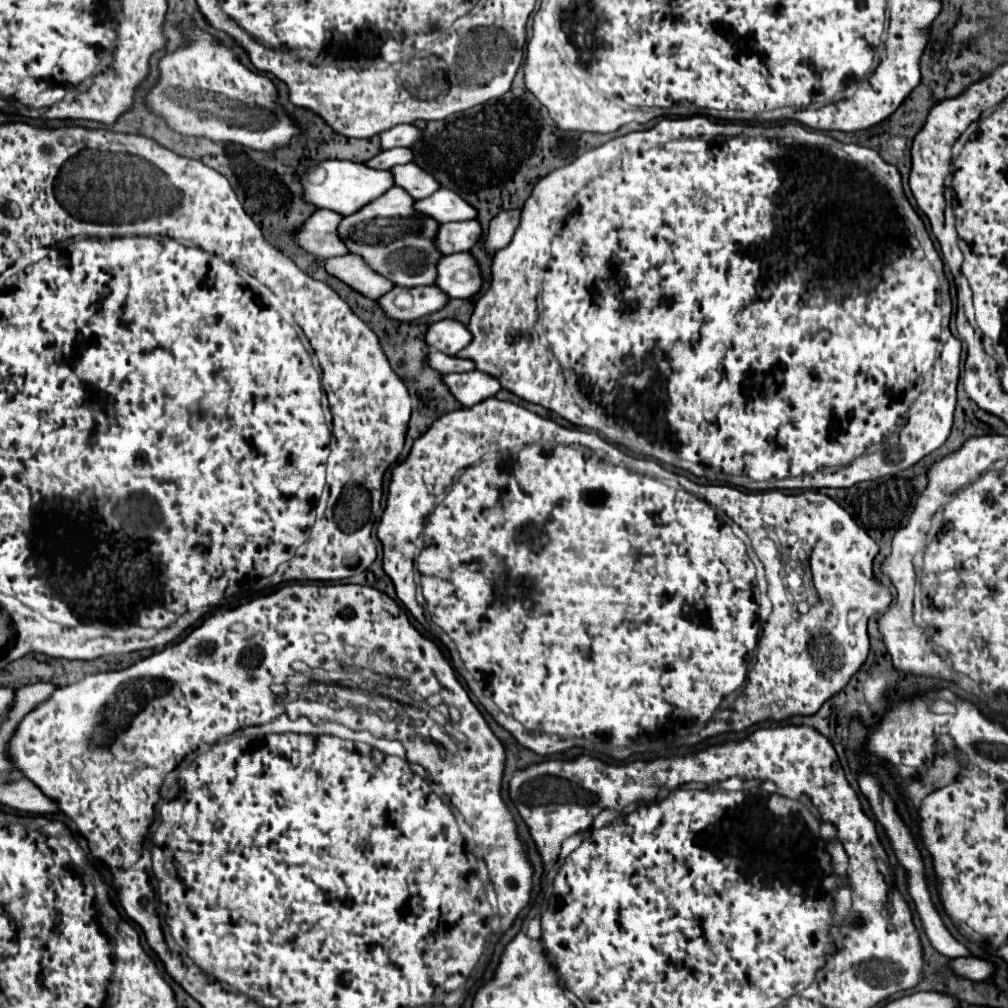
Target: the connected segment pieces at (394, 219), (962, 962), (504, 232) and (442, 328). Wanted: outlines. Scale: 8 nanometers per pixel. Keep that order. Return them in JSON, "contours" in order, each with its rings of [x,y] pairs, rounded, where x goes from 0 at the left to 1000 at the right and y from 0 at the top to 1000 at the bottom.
{"contours":[[[[388,187],[356,210],[342,214],[336,224],[336,234],[344,242],[346,250],[356,252],[364,258],[364,262],[386,276],[392,284],[426,284],[432,282],[434,274],[434,258],[439,252],[432,246],[432,230],[436,222],[412,210],[412,200],[400,187]]],[[[959,948],[959,950],[947,950],[943,954],[943,960],[947,962],[947,966],[951,968],[957,968],[961,972],[967,972],[967,974],[973,974],[973,972],[979,972],[987,966],[987,956],[977,952],[977,950],[967,950],[967,948]]],[[[509,206],[509,208],[499,208],[495,210],[487,222],[485,222],[485,232],[483,232],[483,238],[481,238],[481,248],[491,252],[495,246],[501,246],[507,236],[509,236],[509,230],[511,226],[515,224],[515,212],[517,208],[515,206]]],[[[443,315],[428,321],[422,337],[428,345],[445,353],[453,353],[455,347],[459,347],[467,339],[467,329],[459,319]]]]}

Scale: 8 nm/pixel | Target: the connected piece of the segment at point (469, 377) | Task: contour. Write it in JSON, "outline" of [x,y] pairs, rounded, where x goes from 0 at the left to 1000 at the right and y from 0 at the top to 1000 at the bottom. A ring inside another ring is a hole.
{"outline":[[[475,367],[469,369],[459,369],[459,371],[443,371],[439,373],[441,381],[447,385],[447,391],[463,405],[489,395],[495,387],[497,381],[489,373],[483,373]]]}

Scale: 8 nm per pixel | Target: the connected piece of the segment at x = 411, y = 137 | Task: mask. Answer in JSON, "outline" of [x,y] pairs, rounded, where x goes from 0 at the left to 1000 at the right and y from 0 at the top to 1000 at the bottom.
{"outline":[[[398,123],[378,133],[378,147],[386,149],[392,145],[408,145],[416,139],[416,129],[412,123]]]}

